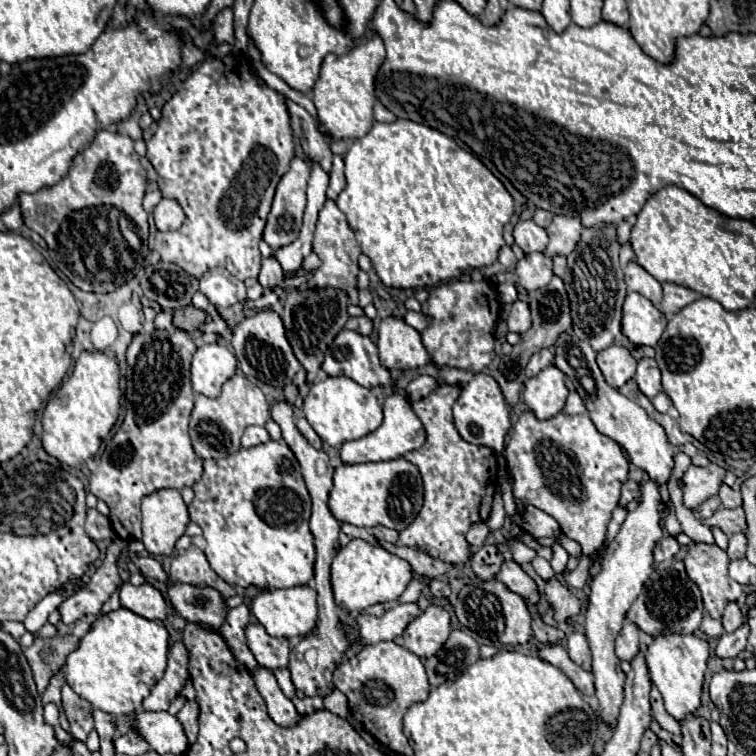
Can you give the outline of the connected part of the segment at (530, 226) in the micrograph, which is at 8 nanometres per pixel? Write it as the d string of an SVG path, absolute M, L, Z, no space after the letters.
M525 220L525 222L519 222L513 230L513 236L515 236L515 244L525 252L545 252L547 248L547 232L545 228L537 226L533 220Z

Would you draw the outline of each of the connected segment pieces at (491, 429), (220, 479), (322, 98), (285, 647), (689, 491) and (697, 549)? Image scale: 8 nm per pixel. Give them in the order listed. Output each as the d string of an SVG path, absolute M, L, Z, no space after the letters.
M483 372L473 376L473 380L461 390L461 396L453 404L453 420L455 420L455 428L461 434L461 438L469 444L487 446L495 452L505 450L505 436L511 428L509 414L511 410L501 394L499 384L489 374L483 374Z
M269 440L265 444L259 444L255 448L241 448L237 454L233 456L227 456L227 458L221 458L221 460L205 460L205 472L201 476L199 482L193 484L193 492L195 492L195 498L189 506L189 516L195 524L201 526L203 530L203 538L207 542L205 546L205 556L211 564L211 568L231 586L239 586L239 588L249 588L249 586L257 586L261 588L263 592L271 592L271 590L277 590L277 588L293 588L293 586L305 586L313 580L313 566L315 566L315 546L313 546L313 536L311 536L311 530L309 530L309 516L311 516L311 498L309 498L309 492L303 484L303 474L301 474L301 468L299 468L299 462L295 460L295 454L287 448L287 444L283 442L275 442L275 440Z
M369 34L363 44L357 44L343 56L327 54L323 58L319 80L311 90L311 98L321 120L321 130L327 130L333 140L361 138L373 126L373 104L377 100L375 76L383 62L385 46L379 34Z
M249 624L247 626L247 644L253 652L259 666L269 670L279 670L289 664L289 640L285 638L273 638L265 632L261 624Z
M709 464L707 468L701 466L689 466L689 470L683 474L683 502L687 508L695 508L703 504L707 498L715 496L719 486L725 480L725 468L717 464Z
M695 544L685 556L685 570L703 594L705 610L713 618L721 618L723 608L731 600L739 600L743 586L729 578L729 558L719 546Z

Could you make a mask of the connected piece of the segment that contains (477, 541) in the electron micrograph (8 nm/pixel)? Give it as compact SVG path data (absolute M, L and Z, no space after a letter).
M485 522L473 524L473 526L469 528L469 532L467 532L467 542L469 542L471 546L481 546L481 544L485 542L487 534L489 534L489 528L487 528Z

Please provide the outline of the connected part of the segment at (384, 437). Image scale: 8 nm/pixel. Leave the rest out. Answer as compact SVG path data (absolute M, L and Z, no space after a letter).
M391 394L385 398L383 402L383 412L385 412L385 418L383 418L383 424L359 438L359 440L351 440L351 442L345 442L341 446L341 462L343 464L361 464L361 462L381 462L381 460L395 460L395 458L401 458L403 454L411 452L411 450L417 450L423 442L425 442L425 430L423 430L423 424L421 420L415 416L415 412L411 410L411 404L409 400L405 398L405 394Z

